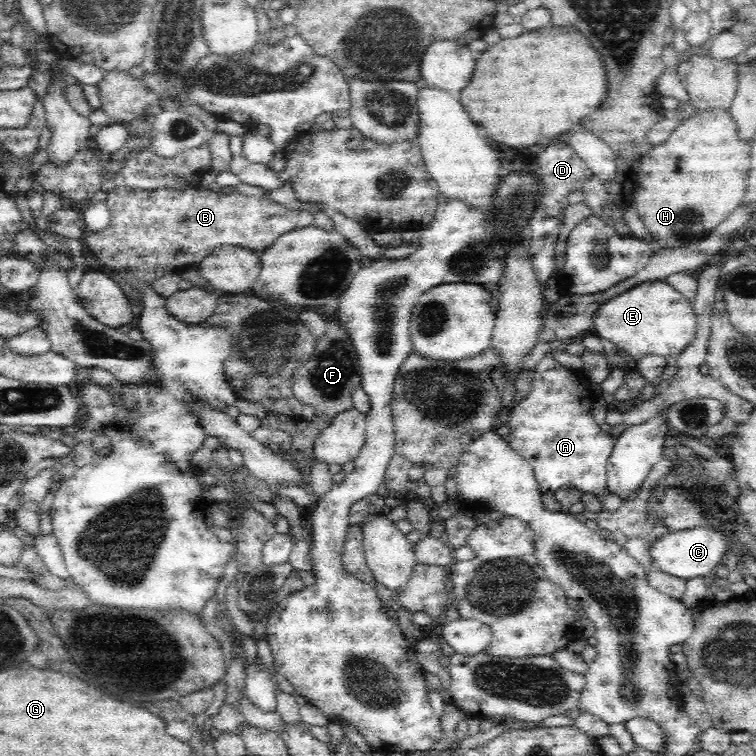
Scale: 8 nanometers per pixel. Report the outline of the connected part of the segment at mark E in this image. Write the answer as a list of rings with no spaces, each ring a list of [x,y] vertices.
[[[666,281],[642,282],[610,302],[604,302],[594,318],[591,332],[623,348],[634,360],[650,354],[676,358],[684,350],[690,351],[697,340],[698,317],[693,302]]]

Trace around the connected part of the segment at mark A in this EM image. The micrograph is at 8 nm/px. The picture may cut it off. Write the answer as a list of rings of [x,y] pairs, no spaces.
[[[551,353],[544,354],[530,372],[530,390],[512,404],[504,423],[511,434],[507,442],[531,463],[543,494],[569,487],[595,494],[603,502],[610,494],[606,468],[615,440],[592,419],[594,393],[582,384],[578,371],[567,369]]]

